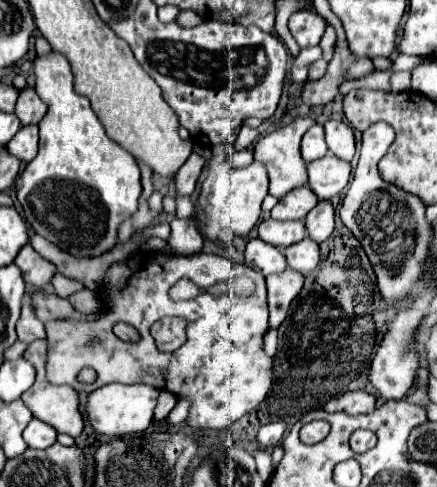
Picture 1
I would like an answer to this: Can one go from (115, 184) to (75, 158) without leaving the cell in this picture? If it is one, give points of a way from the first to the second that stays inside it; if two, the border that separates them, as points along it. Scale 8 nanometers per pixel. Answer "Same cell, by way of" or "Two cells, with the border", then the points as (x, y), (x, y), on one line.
Same cell, by way of (87, 179)

